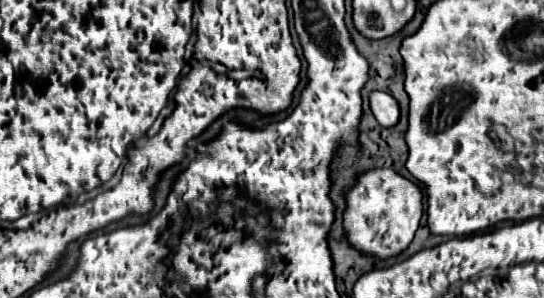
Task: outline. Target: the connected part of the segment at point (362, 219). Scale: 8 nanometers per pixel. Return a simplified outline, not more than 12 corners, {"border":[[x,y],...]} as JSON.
{"border":[[370,169],[348,193],[348,241],[380,259],[420,227],[422,187]]}

